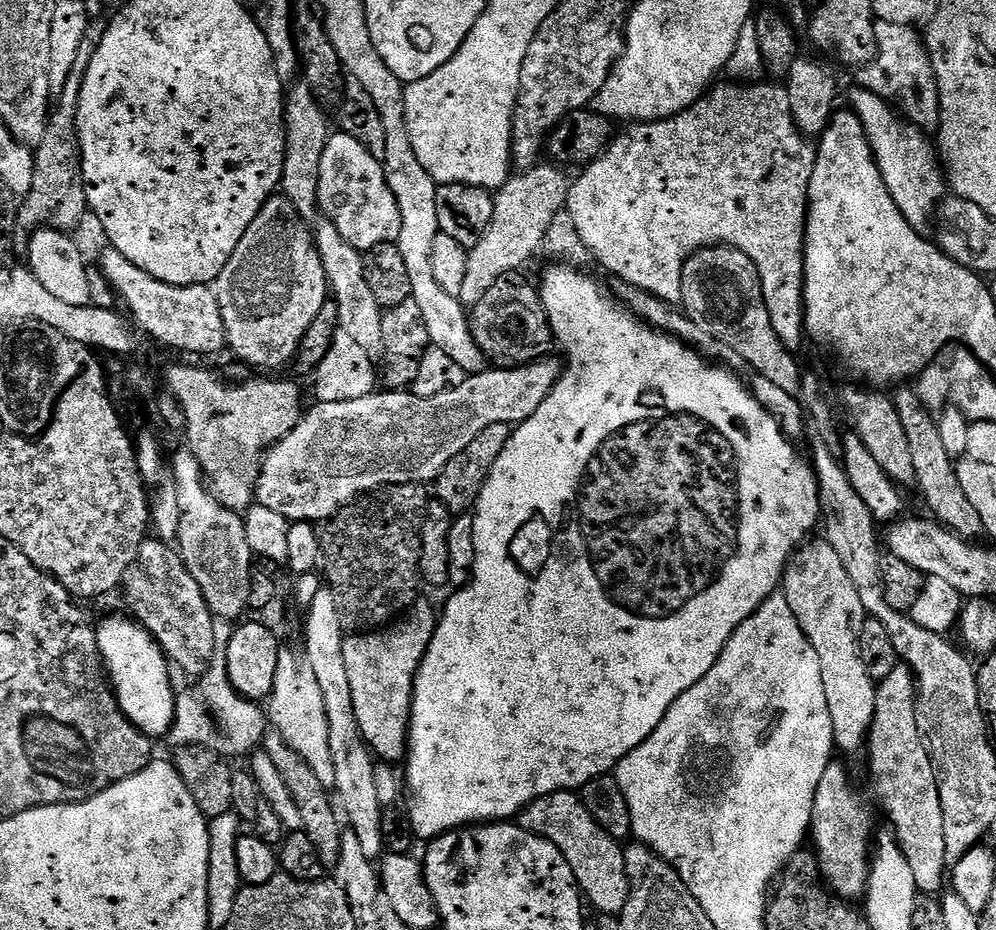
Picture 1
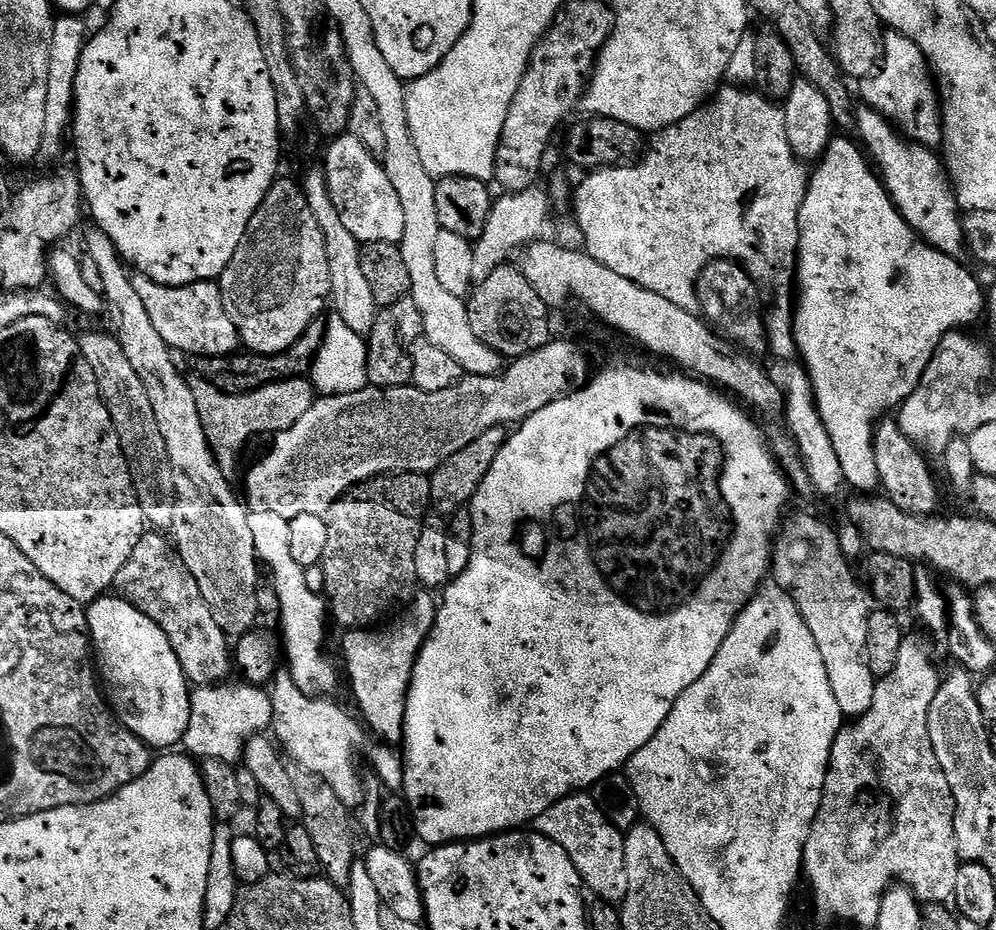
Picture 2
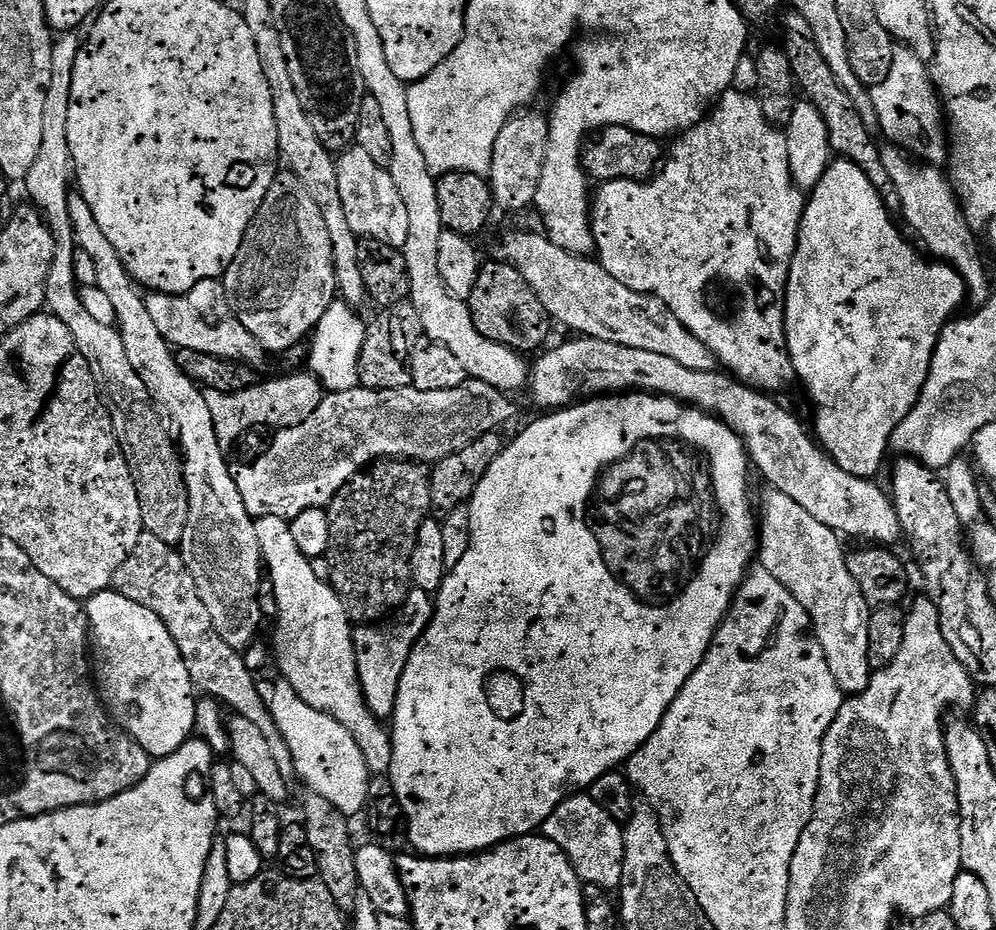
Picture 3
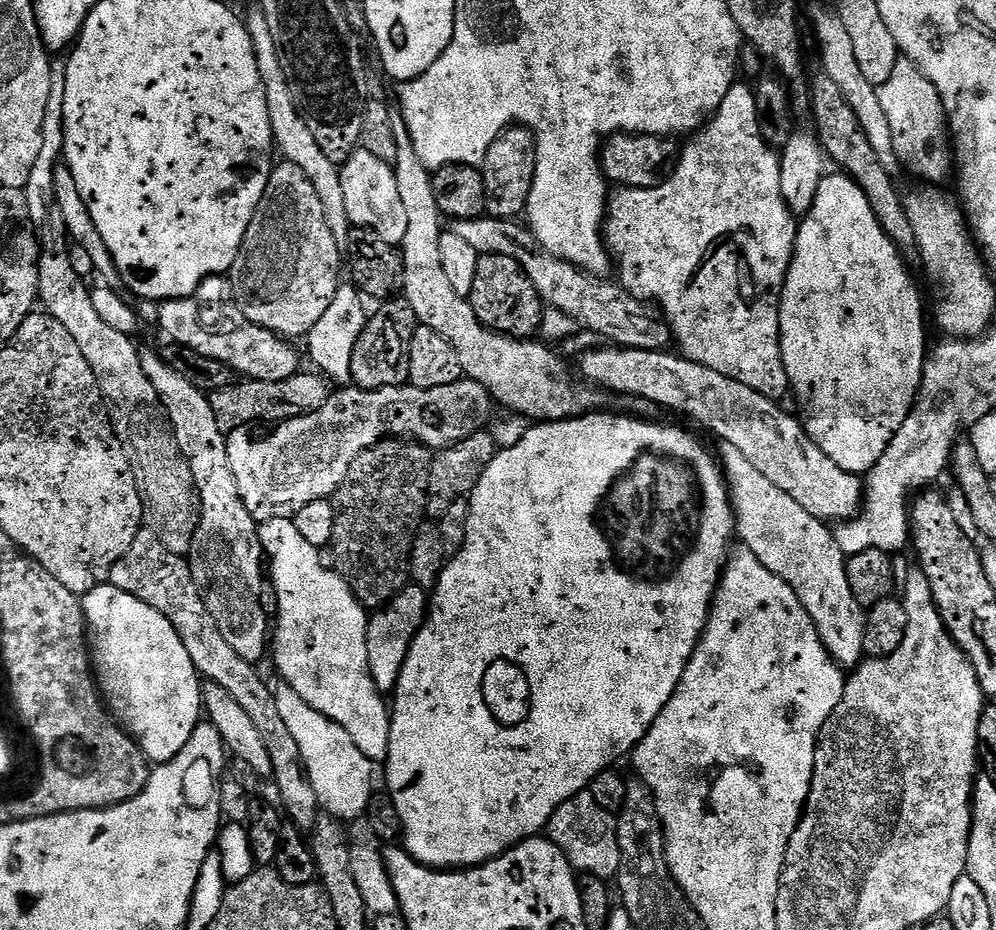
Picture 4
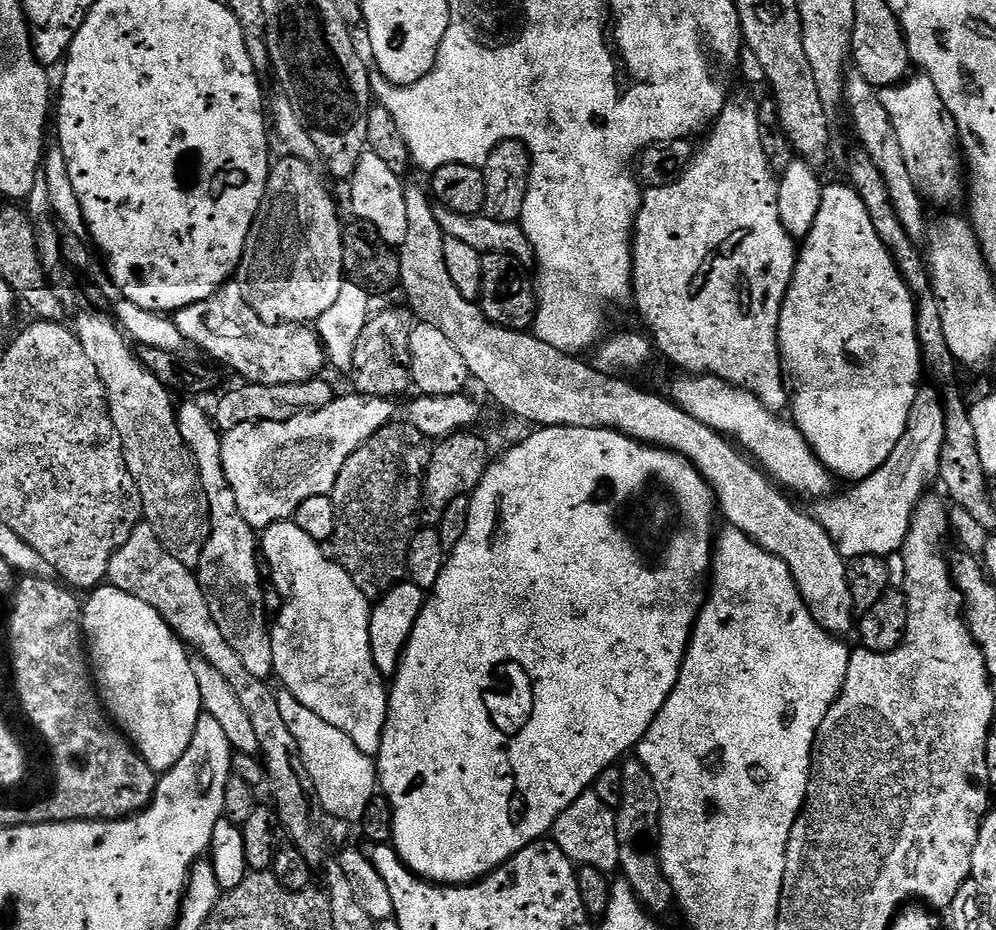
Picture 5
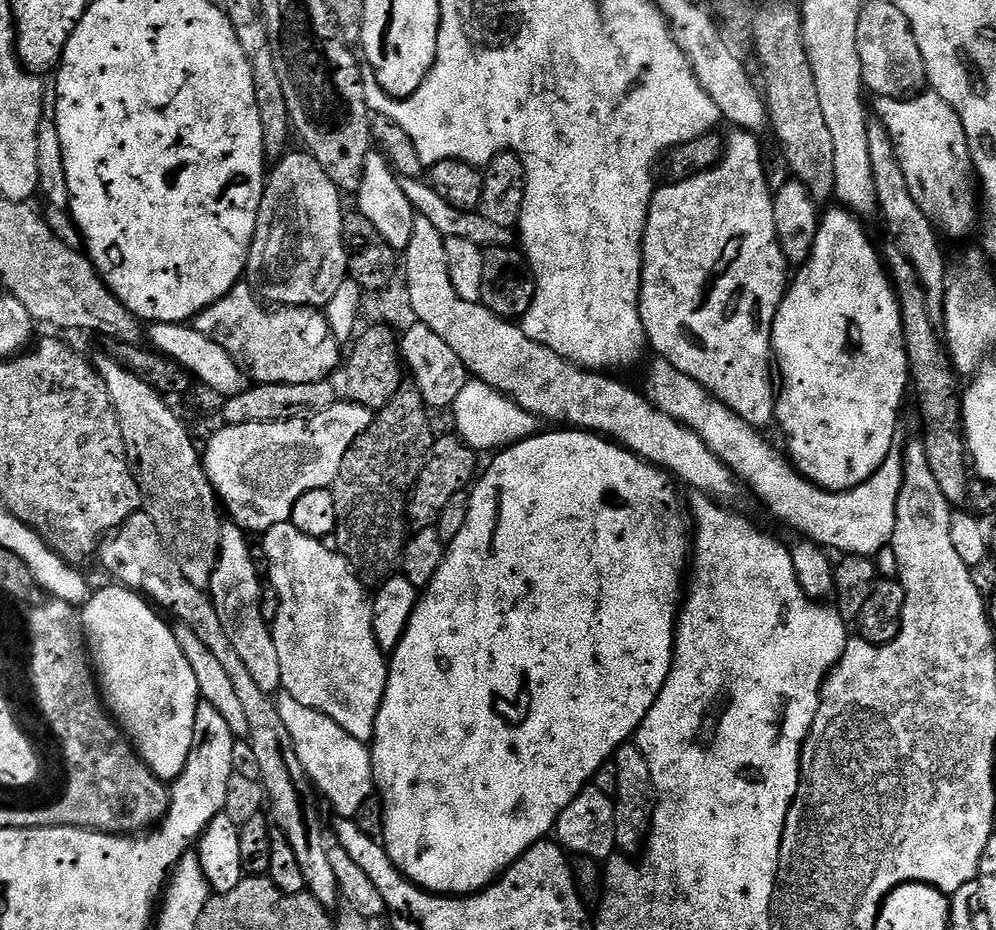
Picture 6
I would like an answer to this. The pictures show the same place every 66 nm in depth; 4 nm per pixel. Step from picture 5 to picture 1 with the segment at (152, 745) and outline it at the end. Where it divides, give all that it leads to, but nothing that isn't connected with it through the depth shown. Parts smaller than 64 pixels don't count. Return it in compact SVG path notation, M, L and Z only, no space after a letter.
M108 616L95 625L100 659L104 661L110 687L128 721L150 738L167 737L175 721L178 693L176 688L172 689L172 680L168 677L170 661L156 639L139 622L124 616Z

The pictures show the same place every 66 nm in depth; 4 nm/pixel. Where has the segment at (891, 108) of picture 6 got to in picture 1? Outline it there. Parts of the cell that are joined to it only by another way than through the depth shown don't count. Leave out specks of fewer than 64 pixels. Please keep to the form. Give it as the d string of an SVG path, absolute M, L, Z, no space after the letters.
M876 21L876 57L859 69L861 89L887 100L909 124L921 130L939 129L940 95L936 72L923 35L913 25Z

